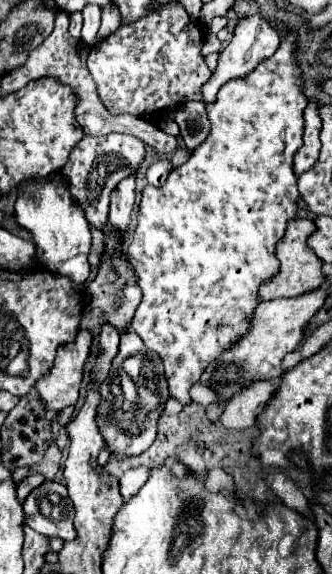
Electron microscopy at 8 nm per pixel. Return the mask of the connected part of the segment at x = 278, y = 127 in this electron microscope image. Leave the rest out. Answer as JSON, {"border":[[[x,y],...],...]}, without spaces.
{"border":[[[287,32],[287,36],[281,40],[277,52],[271,58],[265,58],[263,62],[257,64],[257,68],[245,76],[245,78],[235,78],[229,80],[217,94],[217,100],[213,104],[207,106],[207,116],[211,122],[211,132],[209,136],[191,152],[191,158],[175,168],[165,186],[155,188],[155,186],[147,186],[141,198],[141,208],[139,208],[139,224],[135,228],[135,236],[133,242],[125,248],[127,258],[131,262],[131,268],[137,276],[137,284],[143,292],[141,304],[135,310],[135,316],[131,320],[131,328],[141,336],[141,340],[145,342],[145,346],[153,352],[157,352],[165,364],[165,376],[169,382],[169,390],[171,396],[177,398],[181,404],[189,404],[191,396],[189,396],[189,388],[191,384],[199,382],[201,374],[205,372],[207,364],[213,362],[215,356],[219,356],[221,352],[229,350],[233,344],[237,344],[237,340],[241,336],[245,336],[245,330],[249,330],[249,320],[253,320],[253,312],[259,304],[259,286],[267,280],[271,280],[277,272],[279,272],[279,260],[275,256],[275,244],[283,238],[285,234],[285,226],[289,220],[293,220],[297,216],[297,200],[299,200],[299,190],[297,190],[297,176],[293,172],[293,156],[295,152],[301,148],[303,140],[303,110],[307,106],[307,98],[303,94],[303,74],[297,66],[297,58],[295,58],[295,48],[297,48],[297,34],[295,32]]]}

